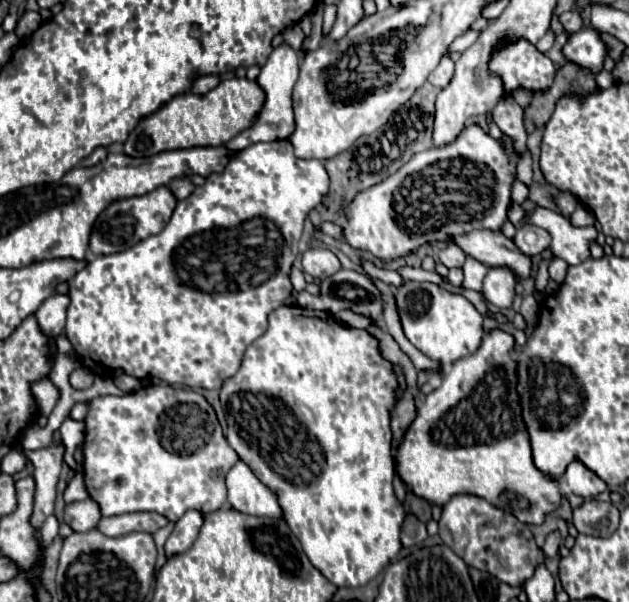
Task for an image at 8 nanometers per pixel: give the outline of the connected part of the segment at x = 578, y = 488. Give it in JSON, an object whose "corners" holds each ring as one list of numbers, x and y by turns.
{"corners":[[571,461,565,469,565,481,569,483,571,491,581,497,593,497,607,491,605,481,601,481,591,469,581,465,581,461]]}

